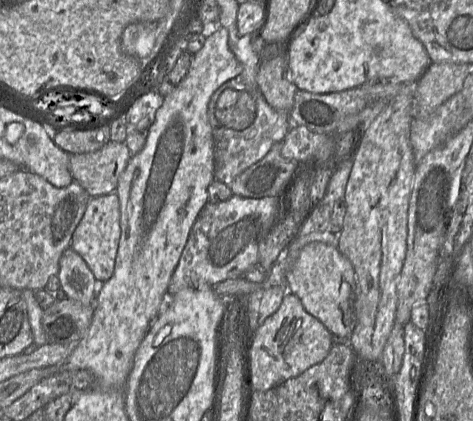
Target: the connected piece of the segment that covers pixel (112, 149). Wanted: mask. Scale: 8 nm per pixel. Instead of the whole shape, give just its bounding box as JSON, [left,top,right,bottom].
[69,140,132,197]

